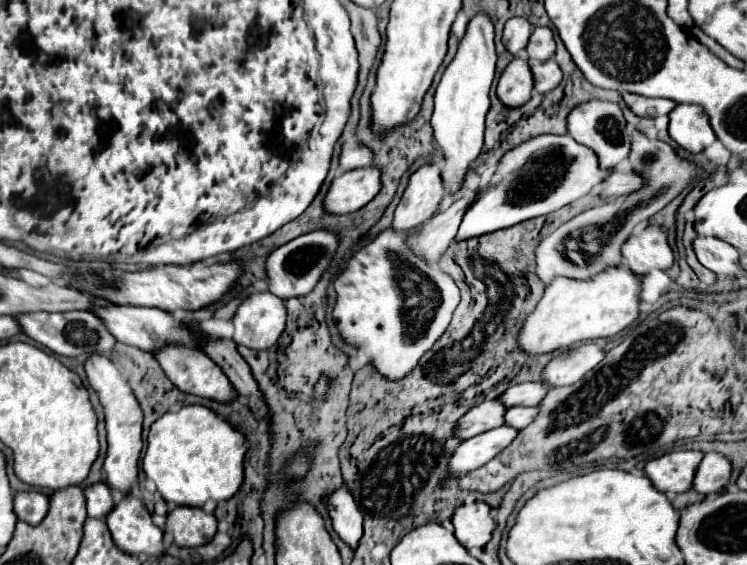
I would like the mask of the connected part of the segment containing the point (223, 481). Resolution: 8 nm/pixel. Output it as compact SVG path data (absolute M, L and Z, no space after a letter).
M189 405L159 417L149 431L143 471L169 505L203 507L205 501L227 501L243 483L247 439L209 407Z

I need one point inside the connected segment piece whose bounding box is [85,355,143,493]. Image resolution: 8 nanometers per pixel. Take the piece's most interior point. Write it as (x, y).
(123, 418)

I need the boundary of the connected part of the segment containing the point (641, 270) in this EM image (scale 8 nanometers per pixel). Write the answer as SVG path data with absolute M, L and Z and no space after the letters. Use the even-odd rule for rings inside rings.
M647 225L643 231L639 231L629 241L625 241L625 245L623 245L623 261L625 261L629 271L635 271L635 275L643 277L651 269L669 269L673 265L673 251L667 245L667 237L661 231L661 227Z

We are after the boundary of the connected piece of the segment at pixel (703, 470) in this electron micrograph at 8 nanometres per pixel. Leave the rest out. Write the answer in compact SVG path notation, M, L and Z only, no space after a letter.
M705 453L703 461L699 463L695 471L695 483L693 491L699 495L711 495L719 493L731 475L731 463L719 453Z

